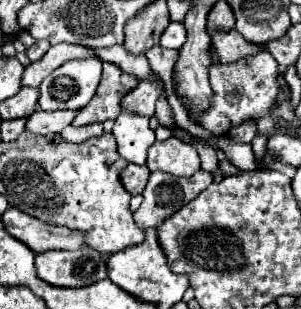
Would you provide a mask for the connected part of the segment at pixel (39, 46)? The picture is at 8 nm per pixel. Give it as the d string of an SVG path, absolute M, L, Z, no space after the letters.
M37 40L31 48L27 48L27 58L29 58L31 62L43 58L43 54L49 50L49 46L51 46L51 44L47 44L47 40Z

